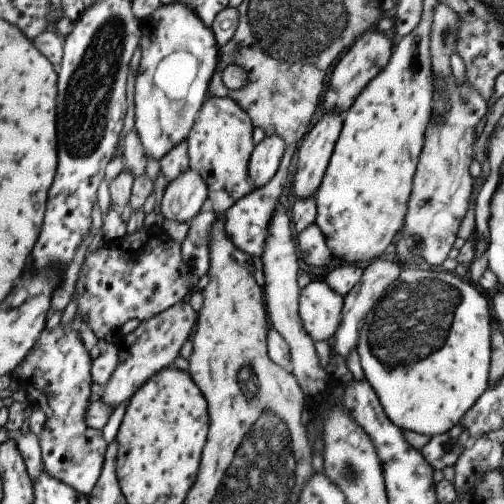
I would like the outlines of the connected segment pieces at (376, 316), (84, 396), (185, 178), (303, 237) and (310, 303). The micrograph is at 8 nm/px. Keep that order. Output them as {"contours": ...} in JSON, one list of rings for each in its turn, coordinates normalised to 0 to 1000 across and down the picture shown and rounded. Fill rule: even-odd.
{"contours":[[[[800,526],[798,540],[764,577],[760,589],[738,611],[734,627],[718,645],[708,683],[708,696],[716,714],[716,728],[722,736],[724,752],[738,764],[742,778],[750,784],[752,796],[768,821],[768,827],[800,855],[821,855],[839,863],[859,867],[889,859],[905,845],[919,825],[944,802],[948,790],[970,770],[970,734],[974,728],[974,671],[976,649],[972,625],[972,601],[964,593],[962,579],[940,562],[921,560],[905,544],[873,536],[837,536],[837,532],[808,532]]],[[[115,645],[107,655],[95,657],[89,651],[75,669],[73,681],[60,692],[52,710],[38,722],[34,740],[38,742],[40,770],[48,772],[52,790],[65,808],[79,812],[91,823],[87,853],[73,865],[81,885],[81,907],[87,937],[95,938],[111,952],[147,968],[159,982],[175,984],[190,964],[204,917],[212,879],[202,867],[202,851],[185,851],[171,841],[171,815],[179,798],[179,730],[183,712],[177,698],[167,690],[159,673],[159,661],[141,653],[139,645],[123,653]]],[[[369,335],[331,367],[317,405],[329,435],[375,440],[413,395],[411,361],[385,335]]],[[[627,442],[591,462],[591,500],[597,524],[617,536],[641,532],[659,512],[645,468]]],[[[625,556],[611,562],[593,583],[593,625],[603,655],[615,665],[623,679],[647,675],[655,679],[675,647],[681,617],[683,589],[663,579],[645,558]]]]}

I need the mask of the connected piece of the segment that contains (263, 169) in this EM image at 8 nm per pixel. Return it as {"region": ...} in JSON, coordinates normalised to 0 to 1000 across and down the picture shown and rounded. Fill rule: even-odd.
{"region":[[[552,268],[532,270],[506,288],[494,313],[494,355],[506,373],[524,369],[548,345],[567,286]]]}

